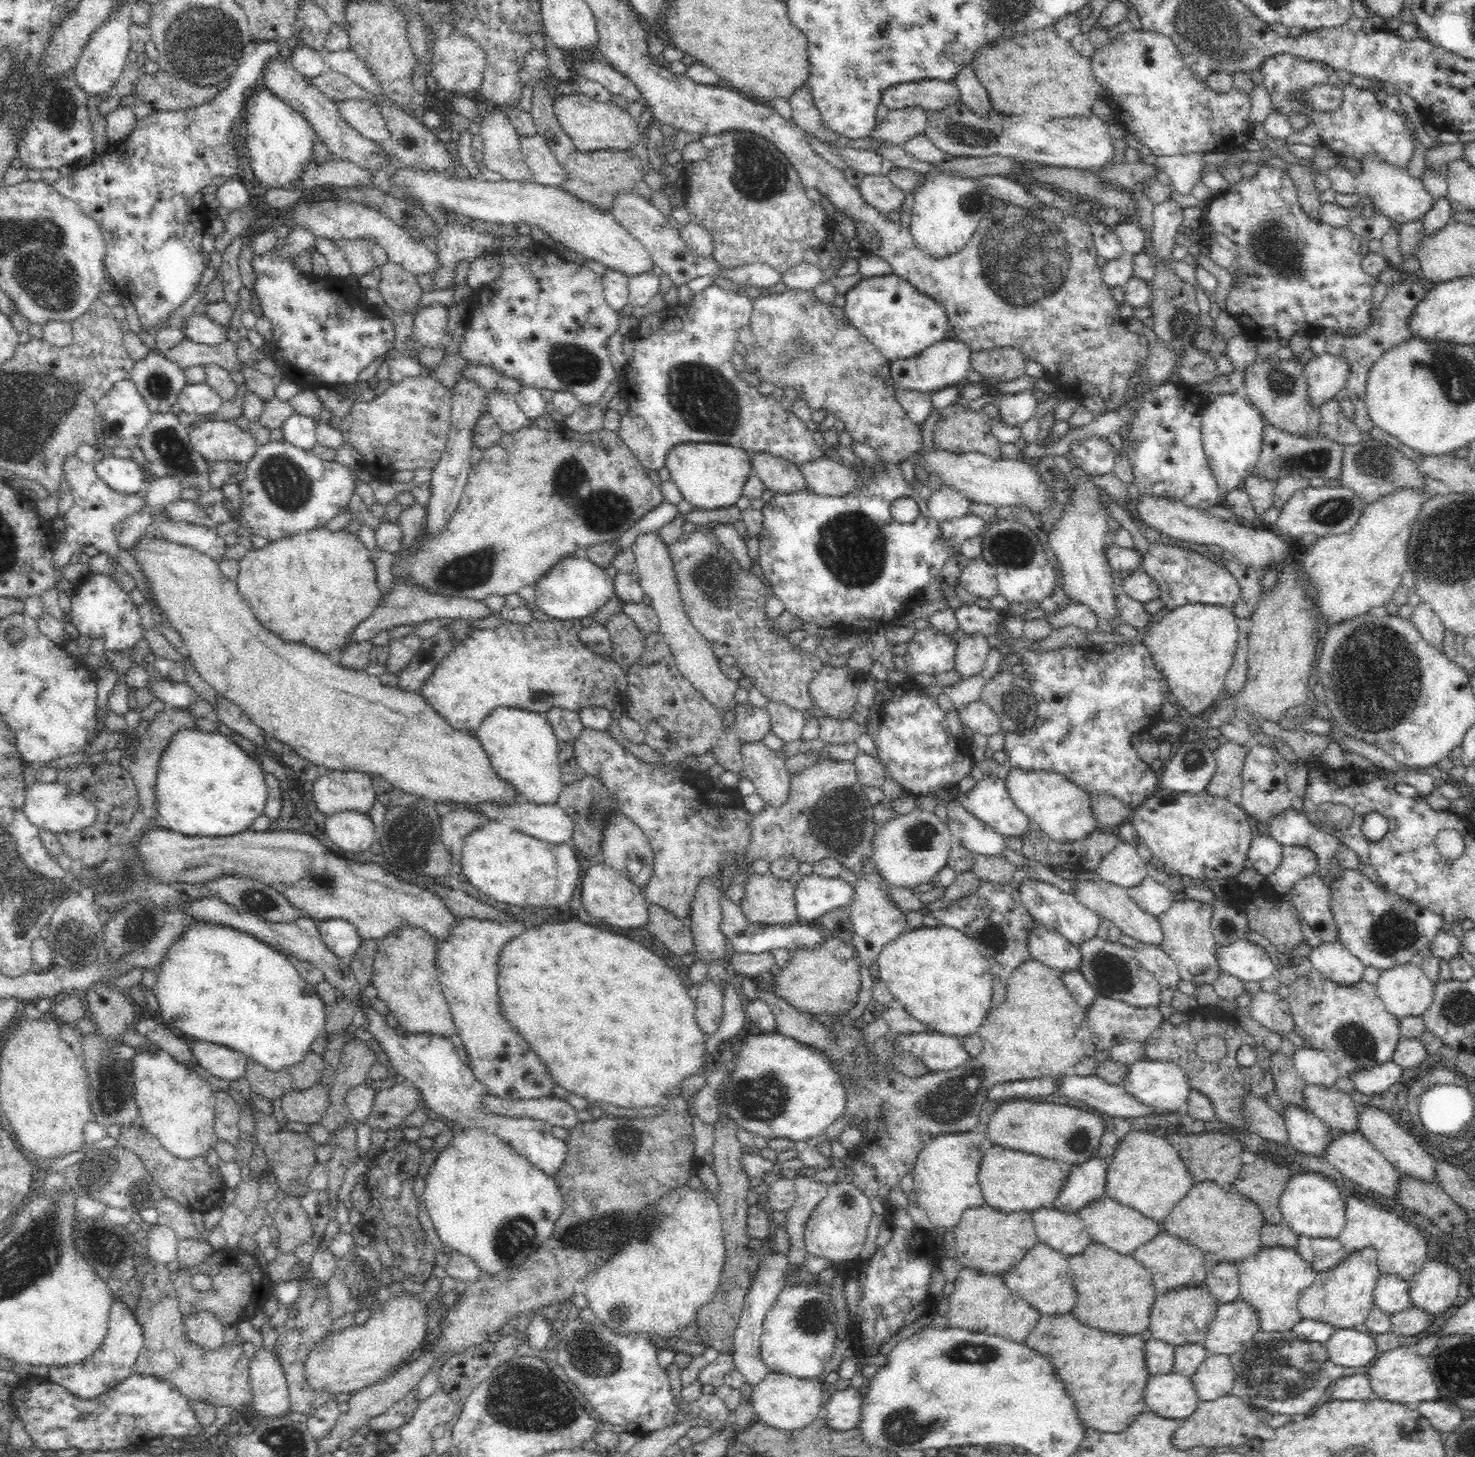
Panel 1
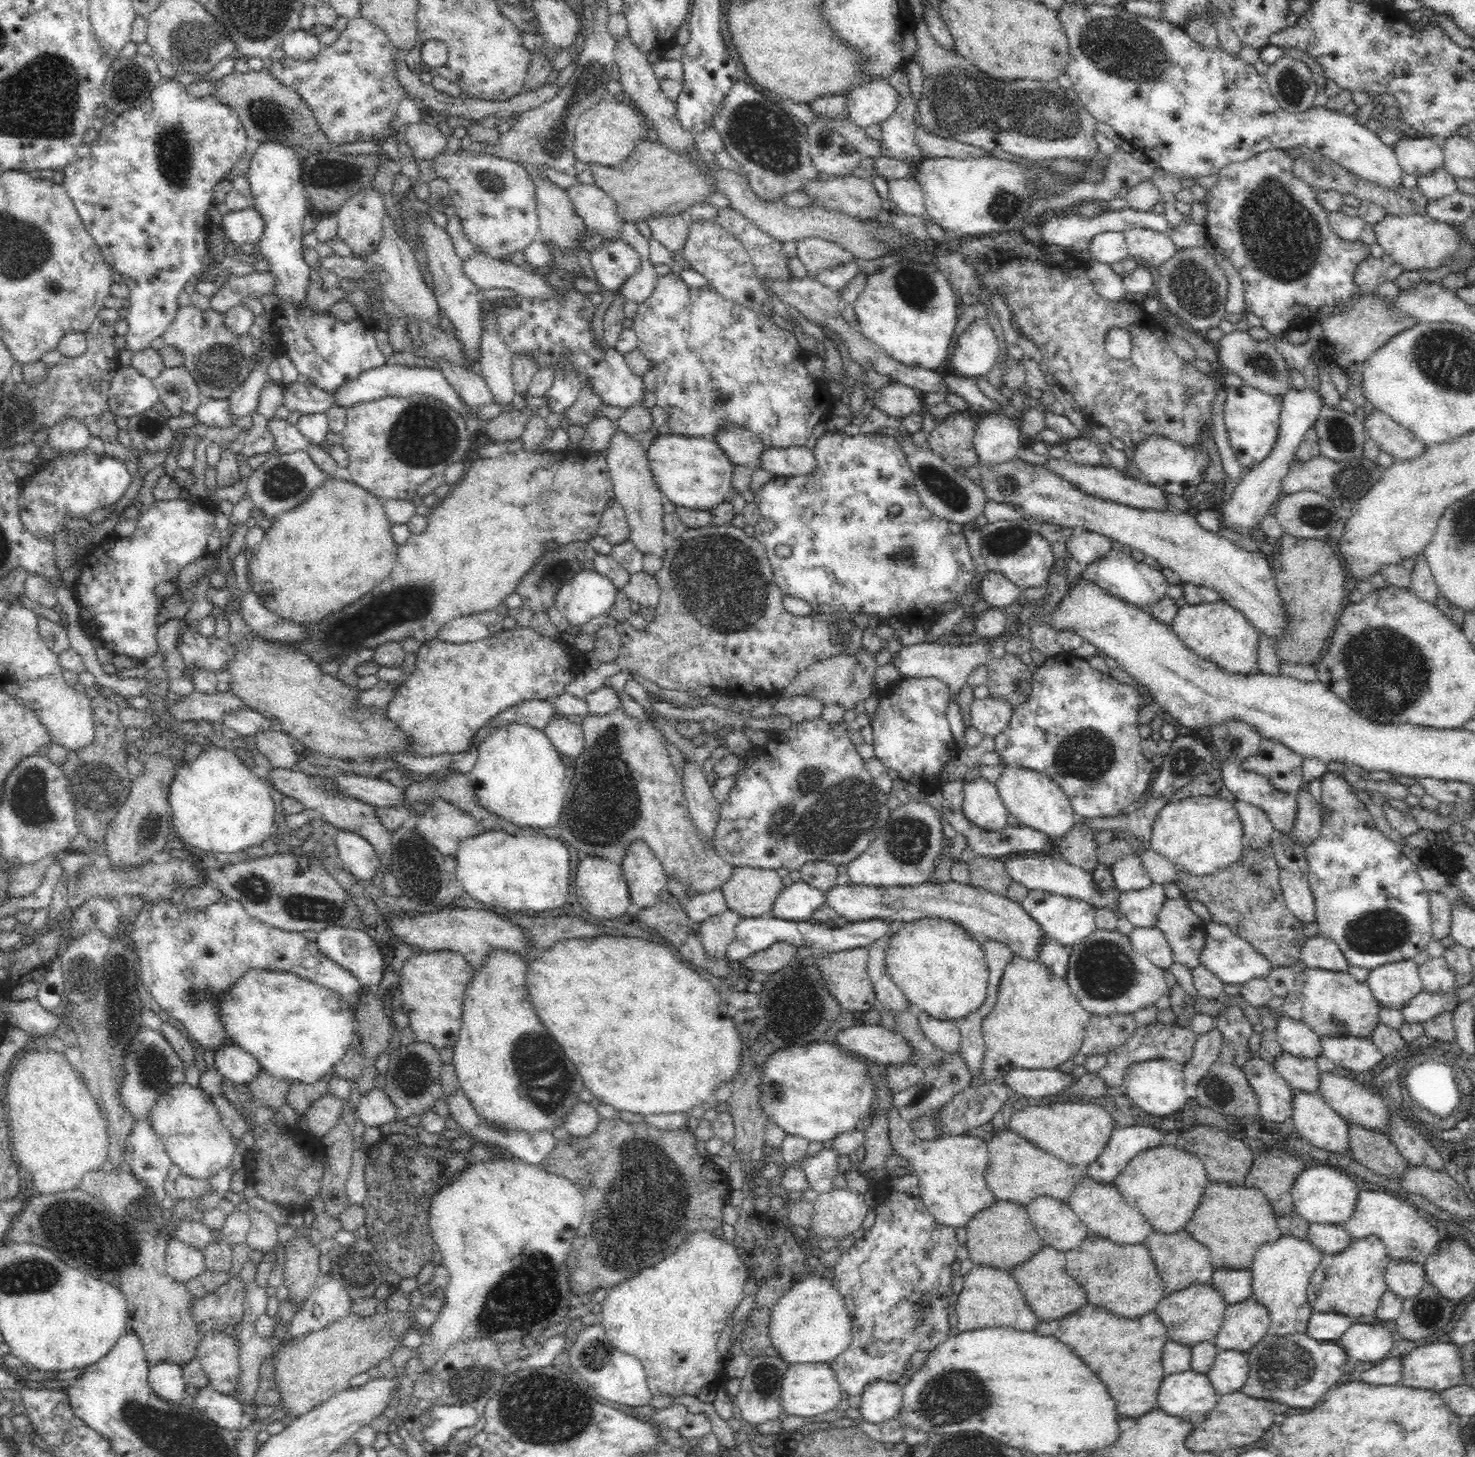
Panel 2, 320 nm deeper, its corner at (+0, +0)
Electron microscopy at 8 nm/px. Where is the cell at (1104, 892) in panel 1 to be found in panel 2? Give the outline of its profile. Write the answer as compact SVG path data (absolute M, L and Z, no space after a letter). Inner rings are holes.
M1036 855L1027 858L1014 857L1007 860L1006 867L1008 867L1008 873L1012 875L1013 880L1022 883L1028 890L1045 890L1065 897L1075 898L1091 904L1096 909L1108 909L1115 912L1116 915L1122 916L1120 914L1120 903L1118 902L1121 890L1118 890L1115 886L1102 889L1091 871L1074 866L1064 858L1054 859L1050 856L1040 857Z

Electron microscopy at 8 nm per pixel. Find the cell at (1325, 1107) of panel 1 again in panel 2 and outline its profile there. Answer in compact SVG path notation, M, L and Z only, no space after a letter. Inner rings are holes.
M1283 1053L1273 1066L1293 1091L1319 1095L1322 1073L1314 1060L1300 1059Z

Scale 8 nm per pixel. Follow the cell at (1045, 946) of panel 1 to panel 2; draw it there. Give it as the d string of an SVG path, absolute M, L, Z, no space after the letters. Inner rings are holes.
M956 881L926 882L916 886L868 886L850 882L836 885L826 892L827 903L843 922L883 920L884 922L913 922L924 918L950 921L973 936L985 936L1007 944L1017 955L1038 961L1040 948L1049 936L1040 923L1028 914L1021 903L982 887Z

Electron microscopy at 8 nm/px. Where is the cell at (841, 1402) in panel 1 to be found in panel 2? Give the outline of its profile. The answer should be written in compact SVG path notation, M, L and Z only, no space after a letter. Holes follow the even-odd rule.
M872 1381L859 1397L858 1412L862 1420L878 1424L897 1415L901 1405L901 1387L893 1382Z

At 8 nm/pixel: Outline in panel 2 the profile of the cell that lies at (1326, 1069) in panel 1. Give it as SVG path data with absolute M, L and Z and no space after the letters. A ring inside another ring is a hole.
M1281 1016L1275 1033L1283 1053L1314 1061L1323 1055L1321 1037L1302 1023Z

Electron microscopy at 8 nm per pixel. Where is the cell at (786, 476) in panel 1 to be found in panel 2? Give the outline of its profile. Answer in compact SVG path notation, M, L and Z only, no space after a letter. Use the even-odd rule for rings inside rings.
M730 426L716 434L715 440L735 465L747 466L752 470L762 466L762 454L767 446L753 432Z

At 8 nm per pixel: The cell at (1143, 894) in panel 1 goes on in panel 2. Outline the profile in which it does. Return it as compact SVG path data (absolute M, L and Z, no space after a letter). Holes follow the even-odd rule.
M1152 883L1140 890L1121 892L1120 914L1126 917L1134 927L1154 927L1166 902L1162 884Z

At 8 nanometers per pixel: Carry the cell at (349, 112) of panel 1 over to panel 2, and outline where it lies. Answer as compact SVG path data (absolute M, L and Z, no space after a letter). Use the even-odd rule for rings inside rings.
M426 122L406 126L406 132L400 135L400 140L406 143L418 160L434 158L446 149L448 142L437 126Z

